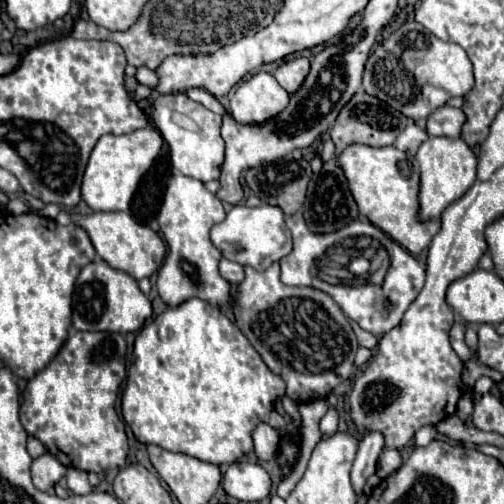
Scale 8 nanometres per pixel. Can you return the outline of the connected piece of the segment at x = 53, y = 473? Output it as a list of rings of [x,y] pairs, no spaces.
[[[44,454],[32,462],[32,482],[38,490],[48,490],[66,474],[66,466],[54,456]]]

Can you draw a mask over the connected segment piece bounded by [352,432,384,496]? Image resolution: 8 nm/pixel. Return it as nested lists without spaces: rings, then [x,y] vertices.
[[[370,432],[362,440],[356,460],[354,460],[354,466],[352,466],[352,486],[358,496],[364,494],[366,480],[376,472],[382,448],[384,448],[384,440],[382,440],[380,432]]]

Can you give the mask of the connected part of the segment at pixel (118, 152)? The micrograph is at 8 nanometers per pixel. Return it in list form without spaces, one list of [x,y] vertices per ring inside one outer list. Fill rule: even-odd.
[[[146,126],[142,130],[136,130],[124,136],[114,136],[114,134],[102,136],[90,154],[90,160],[84,172],[84,180],[82,180],[84,202],[92,210],[100,210],[100,212],[128,210],[140,180],[152,166],[154,158],[158,156],[162,142],[164,140],[154,126]]]

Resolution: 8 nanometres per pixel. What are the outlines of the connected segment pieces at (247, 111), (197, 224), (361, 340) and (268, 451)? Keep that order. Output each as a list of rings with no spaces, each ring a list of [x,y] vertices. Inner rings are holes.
[[[258,72],[248,82],[242,82],[238,86],[238,90],[232,94],[232,98],[230,98],[230,112],[232,112],[234,120],[240,122],[240,124],[260,126],[260,124],[266,124],[268,120],[276,118],[286,108],[288,102],[290,102],[288,92],[274,80],[274,76],[268,74],[268,72]]]
[[[172,174],[168,178],[168,188],[164,192],[164,202],[158,214],[160,230],[168,244],[168,254],[158,270],[158,294],[166,306],[180,306],[190,298],[200,298],[216,308],[228,308],[230,284],[220,276],[218,262],[222,258],[220,250],[210,240],[210,230],[214,224],[222,222],[226,210],[222,202],[204,188],[200,180]]]
[[[350,320],[350,326],[354,328],[354,332],[356,332],[356,336],[358,336],[358,344],[360,346],[366,346],[366,348],[374,348],[376,344],[378,344],[378,338],[374,336],[374,334],[370,334],[370,332],[366,332],[366,330],[362,330],[360,326],[358,326],[358,322],[356,320]]]
[[[262,422],[254,428],[252,438],[254,438],[254,452],[260,460],[272,460],[276,456],[280,442],[280,432],[276,428]]]

